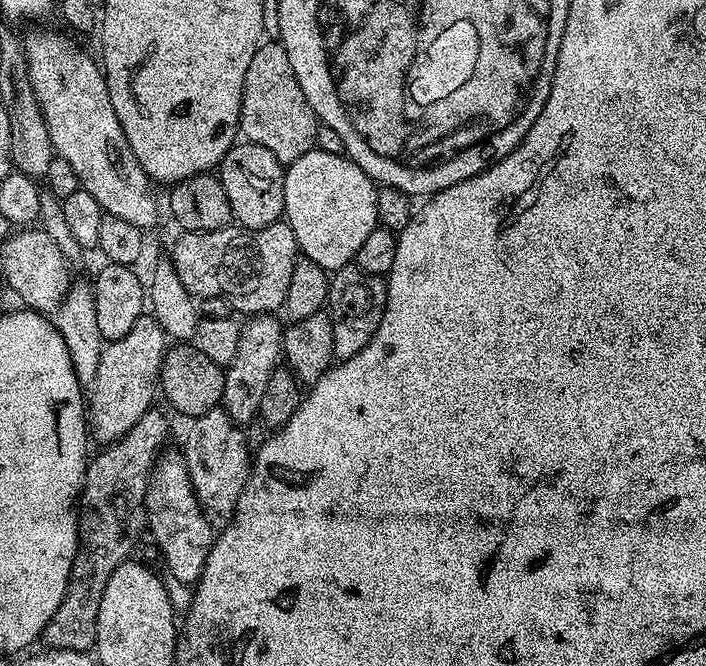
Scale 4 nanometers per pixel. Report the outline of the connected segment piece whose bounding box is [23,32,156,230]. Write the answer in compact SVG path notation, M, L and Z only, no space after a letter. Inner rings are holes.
M32 32L29 36L23 37L24 56L28 60L28 70L30 78L30 86L37 96L38 106L45 118L46 130L49 131L50 142L52 143L52 151L59 159L70 162L74 174L78 174L78 182L80 187L84 188L89 194L98 201L98 206L103 208L105 213L116 218L123 218L126 222L130 222L135 228L141 230L149 230L156 224L156 200L152 197L153 181L148 179L148 175L142 170L142 166L138 162L138 158L134 158L134 150L130 150L130 142L126 142L126 134L122 130L122 126L118 122L118 114L114 114L114 102L110 102L110 90L104 81L104 73L101 65L98 63L97 57L90 56L86 52L80 52L80 48L72 40L67 40L60 32Z

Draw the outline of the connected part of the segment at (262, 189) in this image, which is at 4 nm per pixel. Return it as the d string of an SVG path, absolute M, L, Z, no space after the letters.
M237 142L218 165L218 175L226 198L230 198L233 221L249 230L265 228L277 223L284 214L285 165L280 163L266 146Z

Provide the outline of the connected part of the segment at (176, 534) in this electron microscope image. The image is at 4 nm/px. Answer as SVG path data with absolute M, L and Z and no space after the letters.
M164 450L156 457L152 476L144 499L146 528L153 532L162 563L180 584L195 585L206 566L206 558L212 549L214 530L202 514L202 506L194 494L190 482L190 470L184 461L183 451Z

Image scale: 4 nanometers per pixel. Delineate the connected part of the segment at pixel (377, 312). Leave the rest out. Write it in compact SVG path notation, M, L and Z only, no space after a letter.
M355 263L331 273L326 311L332 320L332 354L337 361L354 358L354 354L374 338L374 330L378 330L378 322L382 322L387 301L385 277L366 274L366 270L357 268Z

